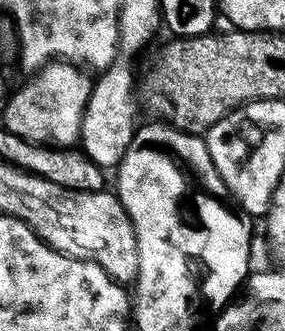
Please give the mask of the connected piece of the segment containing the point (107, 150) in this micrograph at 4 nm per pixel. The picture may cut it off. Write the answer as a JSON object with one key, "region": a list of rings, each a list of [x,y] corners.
{"region":[[[117,62],[113,64],[111,68],[101,71],[99,73],[99,76],[92,87],[91,95],[88,96],[88,105],[84,108],[84,118],[83,121],[80,123],[80,138],[78,144],[87,157],[91,157],[93,160],[95,160],[99,168],[103,168],[105,170],[112,170],[115,169],[117,165],[119,165],[120,160],[123,158],[124,155],[127,154],[128,148],[132,145],[132,139],[135,137],[136,129],[138,127],[138,120],[136,120],[136,104],[138,108],[138,100],[137,97],[136,100],[134,97],[132,97],[132,68],[130,65],[123,64],[123,62]]]}

